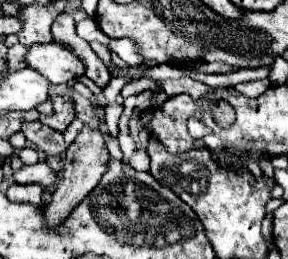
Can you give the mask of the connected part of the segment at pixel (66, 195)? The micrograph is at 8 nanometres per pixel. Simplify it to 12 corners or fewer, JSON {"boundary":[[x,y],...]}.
{"boundary":[[88,125],[66,149],[62,179],[44,205],[48,229],[106,173],[102,133]]}

